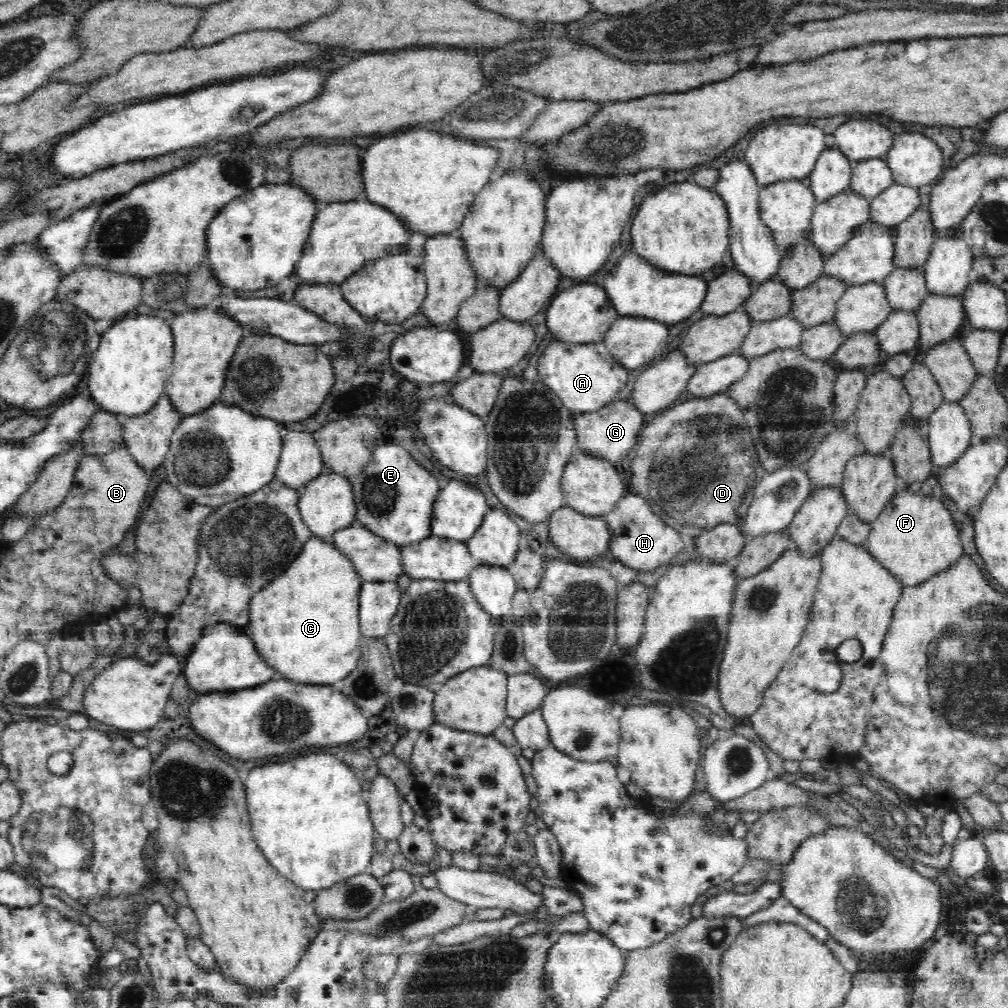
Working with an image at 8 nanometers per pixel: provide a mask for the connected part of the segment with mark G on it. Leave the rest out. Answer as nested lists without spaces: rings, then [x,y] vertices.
[[[616,400],[592,412],[578,413],[574,417],[577,450],[586,451],[622,468],[627,462],[628,450],[639,441],[644,426],[644,413],[631,400]]]

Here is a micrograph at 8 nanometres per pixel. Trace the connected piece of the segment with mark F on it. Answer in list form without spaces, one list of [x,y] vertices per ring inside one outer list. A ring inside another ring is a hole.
[[[908,487],[899,494],[893,495],[883,511],[871,523],[871,532],[863,542],[866,551],[878,559],[878,563],[884,565],[896,579],[902,581],[905,587],[915,587],[917,584],[924,583],[937,572],[945,571],[948,567],[954,566],[963,556],[964,549],[962,541],[954,519],[946,505],[938,497],[914,491],[914,487]]]

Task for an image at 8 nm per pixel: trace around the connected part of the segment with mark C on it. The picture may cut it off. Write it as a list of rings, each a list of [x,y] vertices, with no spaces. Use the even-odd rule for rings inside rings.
[[[312,536],[282,576],[272,580],[250,599],[250,622],[244,627],[245,633],[252,636],[262,659],[274,666],[284,679],[308,685],[332,684],[342,680],[358,666],[361,657],[359,642],[364,636],[359,625],[359,598],[362,583],[354,564],[344,553],[334,548],[334,543]]]

